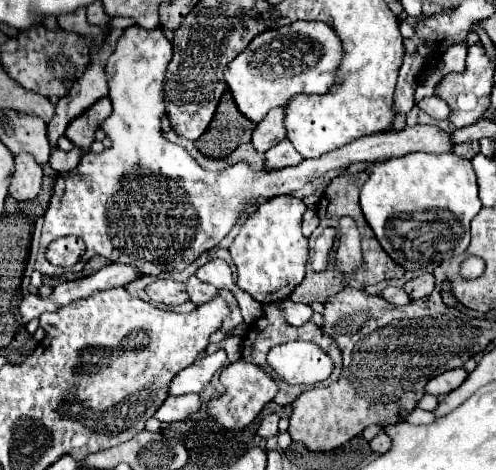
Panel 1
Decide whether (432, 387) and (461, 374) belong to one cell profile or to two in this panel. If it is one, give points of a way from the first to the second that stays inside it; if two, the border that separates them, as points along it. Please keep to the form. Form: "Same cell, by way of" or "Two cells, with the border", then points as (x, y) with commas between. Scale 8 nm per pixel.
Same cell, by way of (441, 380)

